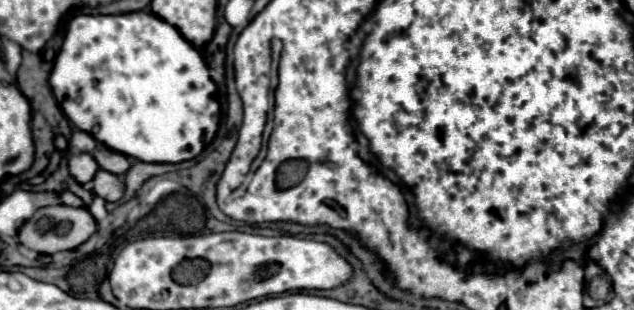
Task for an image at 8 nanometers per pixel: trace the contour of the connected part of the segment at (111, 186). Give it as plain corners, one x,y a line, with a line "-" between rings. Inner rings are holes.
99,169
93,177
93,193
103,197
105,201
119,201
123,197
125,185
121,183
121,179
113,173
107,173
103,169

